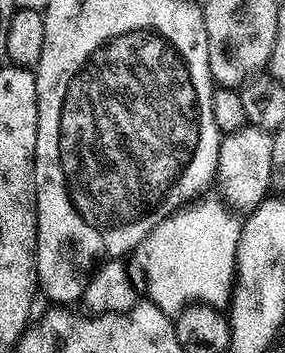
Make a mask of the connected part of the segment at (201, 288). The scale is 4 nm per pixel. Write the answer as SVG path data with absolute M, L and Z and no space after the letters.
M198 196L187 206L181 207L181 216L177 222L181 222L181 234L177 240L165 240L165 225L158 224L159 232L147 240L147 244L139 243L135 251L137 266L145 273L145 290L148 301L153 302L165 315L176 316L190 304L204 304L214 308L230 301L235 289L235 275L237 272L237 241L241 235L242 219L236 213L231 212L220 197Z

